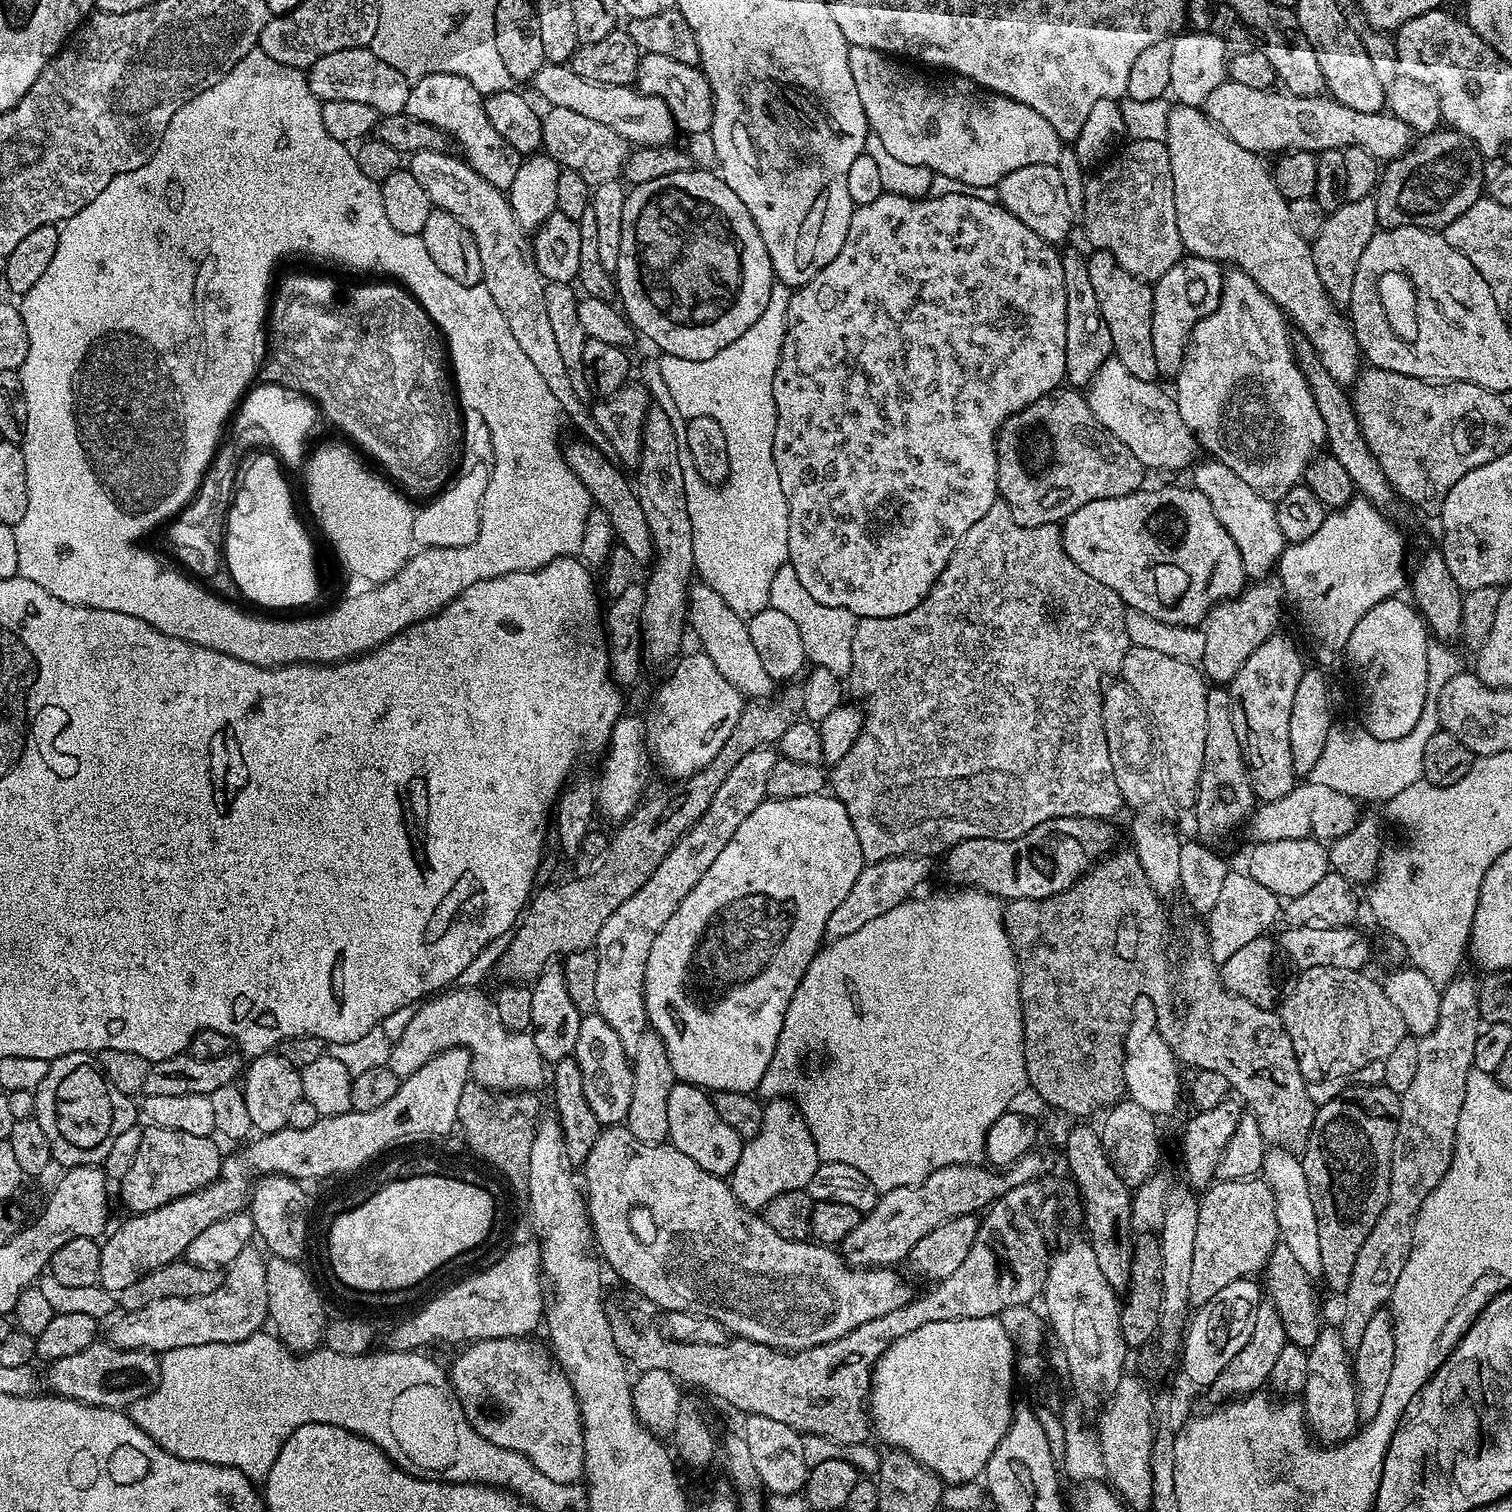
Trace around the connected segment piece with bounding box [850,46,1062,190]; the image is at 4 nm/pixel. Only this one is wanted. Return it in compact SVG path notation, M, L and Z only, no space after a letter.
M870 46L850 47L850 71L858 89L858 98L862 101L862 110L866 110L869 129L874 134L878 134L878 138L882 138L882 143L885 144L887 152L893 158L906 162L906 166L926 166L937 176L954 178L958 182L962 182L965 189L968 190L995 189L1002 182L1002 178L1006 178L1006 174L1014 174L1014 170L1022 170L1022 166L1038 166L1039 164L1056 164L1058 162L1062 141L1054 130L1054 126L1050 126L1050 122L1046 122L1046 118L1042 118L1042 114L1038 114L1038 110L1030 110L1030 106L1026 106L1009 96L1003 96L997 92L989 92L987 88L981 88L979 84L975 84L972 80L963 78L948 78L952 80L944 81L927 80L922 73L915 72L915 70L920 70L915 67L912 67L913 69L907 68L907 66L912 67L907 63L901 62L897 57L888 55L887 52L870 50Z

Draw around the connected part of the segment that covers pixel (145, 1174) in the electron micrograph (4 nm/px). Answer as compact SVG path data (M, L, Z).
M162 1126L145 1127L142 1131L142 1142L138 1145L138 1154L130 1170L126 1170L126 1178L118 1181L120 1200L132 1214L158 1210L158 1206L166 1206L191 1192L199 1192L208 1187L213 1180L220 1176L222 1151L215 1144L212 1136L199 1136L198 1134L182 1134L182 1130L162 1130Z

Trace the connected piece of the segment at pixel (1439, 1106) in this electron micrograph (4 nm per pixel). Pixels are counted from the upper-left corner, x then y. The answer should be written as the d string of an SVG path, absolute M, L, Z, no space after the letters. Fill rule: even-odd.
M1457 975L1455 980L1443 985L1438 1026L1434 1026L1430 1034L1419 1037L1418 1071L1414 1073L1410 1090L1400 1096L1400 1121L1392 1155L1388 1201L1378 1222L1374 1222L1374 1230L1370 1230L1370 1238L1366 1238L1362 1250L1358 1250L1350 1286L1342 1294L1344 1317L1338 1321L1338 1327L1342 1342L1350 1350L1362 1342L1370 1318L1391 1301L1402 1266L1406 1266L1406 1258L1410 1258L1418 1210L1422 1202L1426 1202L1426 1194L1442 1182L1452 1161L1458 1114L1462 1114L1468 1073L1473 1069L1474 1042L1478 1042L1482 1027L1477 981L1464 975Z

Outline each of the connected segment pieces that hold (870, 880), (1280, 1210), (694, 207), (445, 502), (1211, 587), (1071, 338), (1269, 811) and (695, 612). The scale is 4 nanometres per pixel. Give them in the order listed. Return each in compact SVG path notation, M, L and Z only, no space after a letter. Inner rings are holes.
M895 856L882 862L865 863L850 894L846 894L846 899L838 905L838 910L830 914L830 922L826 922L824 931L825 937L832 942L841 940L856 930L862 930L862 926L874 922L874 918L882 918L882 914L894 910L894 906L909 899L917 891L915 888L931 874L932 864L933 861L926 856Z
M1269 1147L1264 1154L1264 1171L1262 1179L1268 1184L1276 1200L1277 1230L1282 1237L1282 1243L1290 1246L1297 1262L1302 1262L1302 1270L1313 1278L1323 1277L1322 1249L1318 1243L1318 1214L1314 1214L1314 1202L1310 1198L1310 1186L1306 1182L1306 1174L1301 1157L1295 1152L1288 1152L1284 1148Z
M700 168L678 174L665 174L663 178L654 178L650 182L635 185L628 192L626 206L622 210L622 250L618 254L618 266L614 275L619 303L633 329L639 335L641 332L650 343L657 344L663 354L696 360L713 358L720 350L730 345L730 342L738 342L738 338L742 338L742 334L746 334L746 330L750 330L750 326L758 322L762 310L766 310L766 302L770 302L770 290L774 283L770 254L766 254L766 242L762 242L758 226L754 226L750 210L746 210L738 194L734 194L734 190L726 186L723 176Z
M484 440L484 444L476 444L476 448L484 448L480 458L486 461L472 462L476 464L469 466L464 477L461 475L431 501L434 506L434 540L436 544L442 544L442 552L476 548L476 544L480 544L480 536L484 536L484 504L488 504L488 488L492 488L492 476L496 476L496 460L492 458L498 450L498 440Z
M1145 486L1139 492L1131 492L1118 498L1098 498L1094 502L1086 502L1086 506L1078 506L1074 514L1070 514L1062 521L1060 534L1060 541L1064 543L1066 554L1070 562L1078 566L1078 570L1086 570L1090 578L1098 578L1098 582L1110 586L1110 590L1114 590L1114 594L1118 594L1124 605L1131 611L1150 614L1150 618L1158 618L1158 622L1170 622L1174 626L1203 625L1204 618L1211 608L1225 603L1229 598L1239 597L1246 587L1242 554L1238 554L1238 546L1234 546L1234 538L1226 534L1226 526L1222 526L1222 522L1218 520L1218 514L1214 514L1214 506L1210 506L1206 494L1199 492L1195 486L1187 487L1151 488L1151 486Z
M1065 251L1060 261L1066 286L1066 380L1071 387L1084 390L1091 385L1100 367L1113 359L1110 326L1106 326L1106 318L1102 318L1102 310L1098 310L1098 297L1090 282L1085 253Z
M1300 782L1290 790L1290 794L1286 794L1286 798L1261 803L1250 817L1250 825L1252 824L1252 832L1257 841L1315 839L1331 842L1354 830L1357 820L1362 816L1360 808L1358 801L1342 790L1330 790L1330 786Z
M696 582L688 589L688 624L700 635L703 655L718 666L718 674L738 690L745 698L769 699L776 690L776 682L767 673L757 647L750 636L749 621L745 617L734 614L726 602L722 602L722 594L709 584Z

